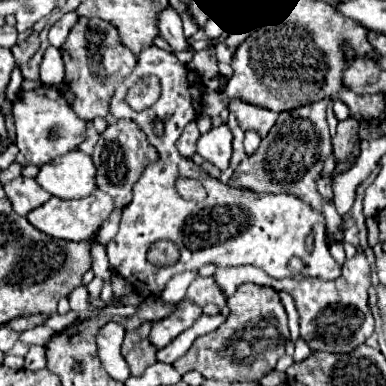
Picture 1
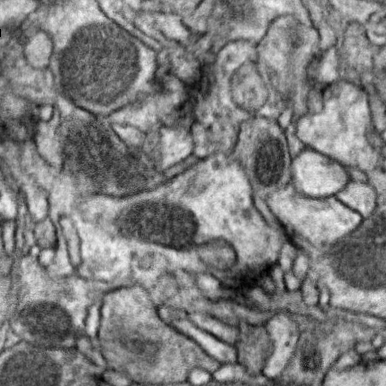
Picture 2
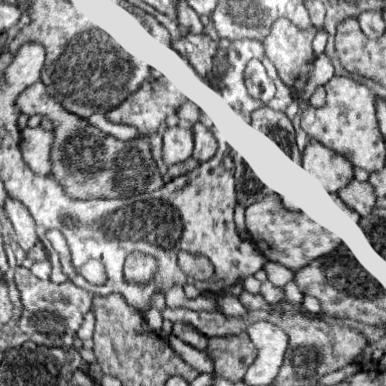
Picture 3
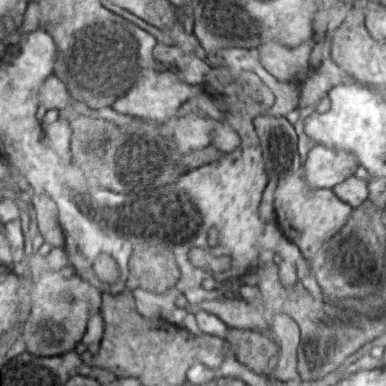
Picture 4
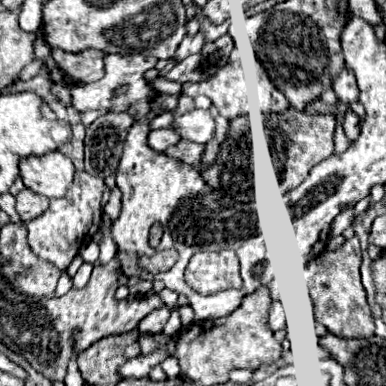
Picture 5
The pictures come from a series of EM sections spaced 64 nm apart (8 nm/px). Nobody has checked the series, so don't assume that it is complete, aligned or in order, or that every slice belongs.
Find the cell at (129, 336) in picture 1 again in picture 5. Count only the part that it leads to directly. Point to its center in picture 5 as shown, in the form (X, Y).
(99, 364)

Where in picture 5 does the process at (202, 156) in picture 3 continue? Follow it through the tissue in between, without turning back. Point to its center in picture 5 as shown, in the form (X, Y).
(160, 138)

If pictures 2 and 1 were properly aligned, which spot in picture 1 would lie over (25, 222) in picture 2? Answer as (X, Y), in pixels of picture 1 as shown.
(357, 218)

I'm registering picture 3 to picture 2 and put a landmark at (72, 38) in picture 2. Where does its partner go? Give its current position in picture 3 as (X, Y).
(65, 48)

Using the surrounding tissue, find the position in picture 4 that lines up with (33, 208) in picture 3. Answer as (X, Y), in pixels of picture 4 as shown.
(55, 193)

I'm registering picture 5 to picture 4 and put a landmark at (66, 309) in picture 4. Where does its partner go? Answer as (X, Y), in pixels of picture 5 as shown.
(332, 293)

